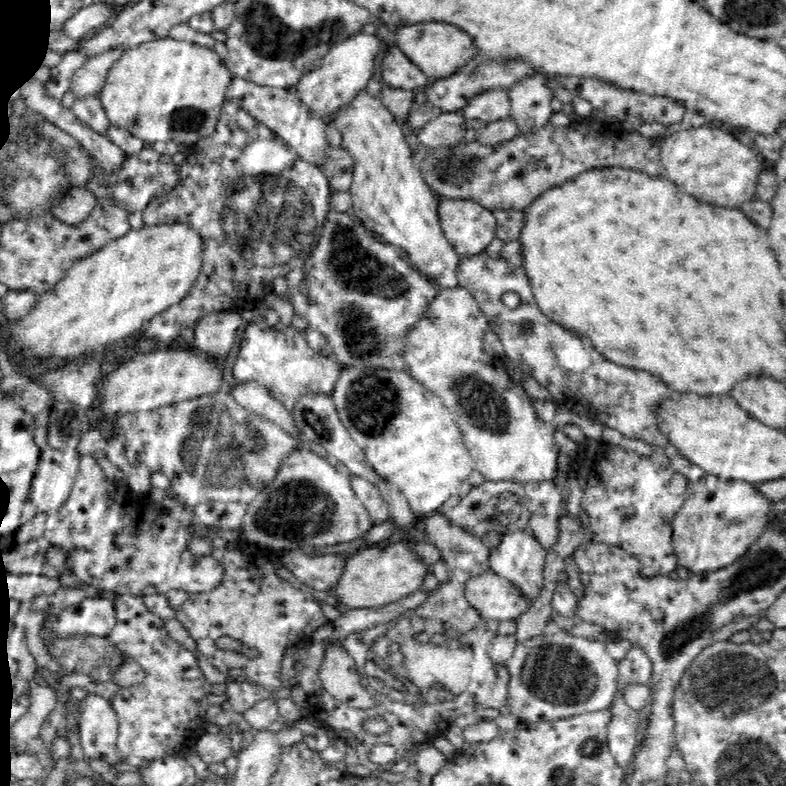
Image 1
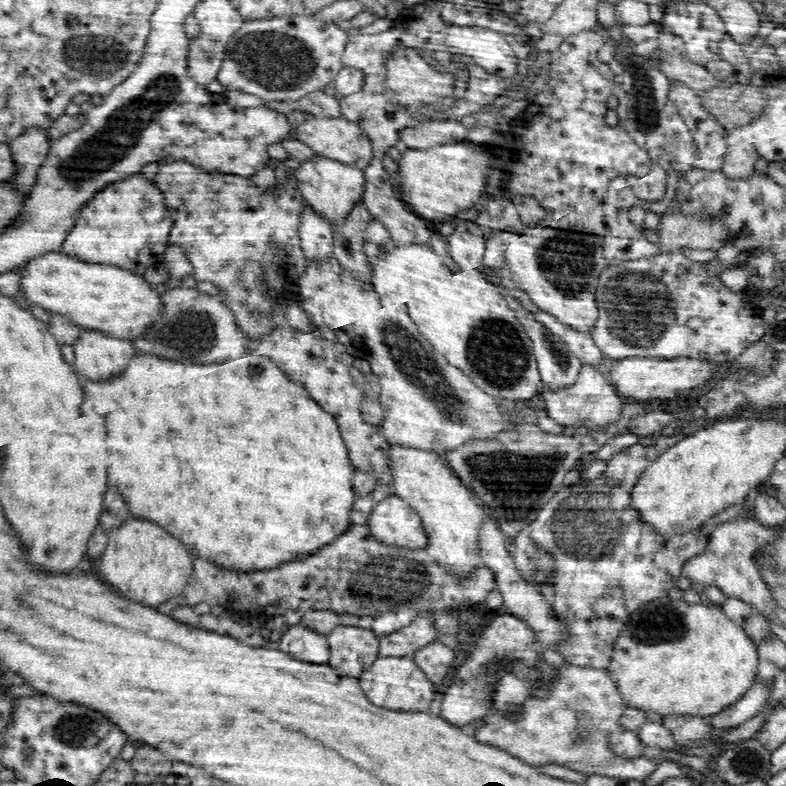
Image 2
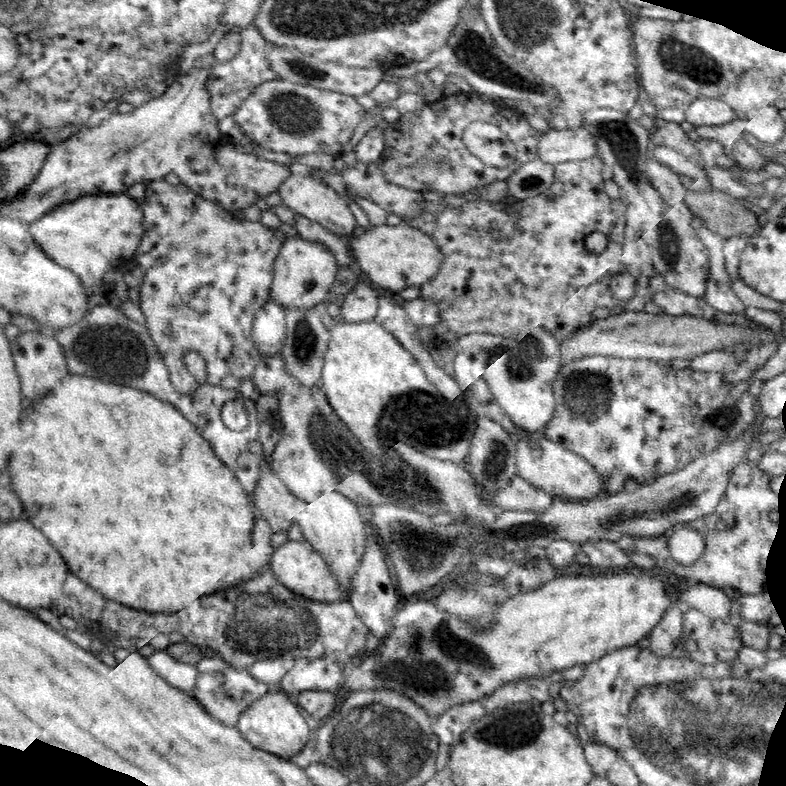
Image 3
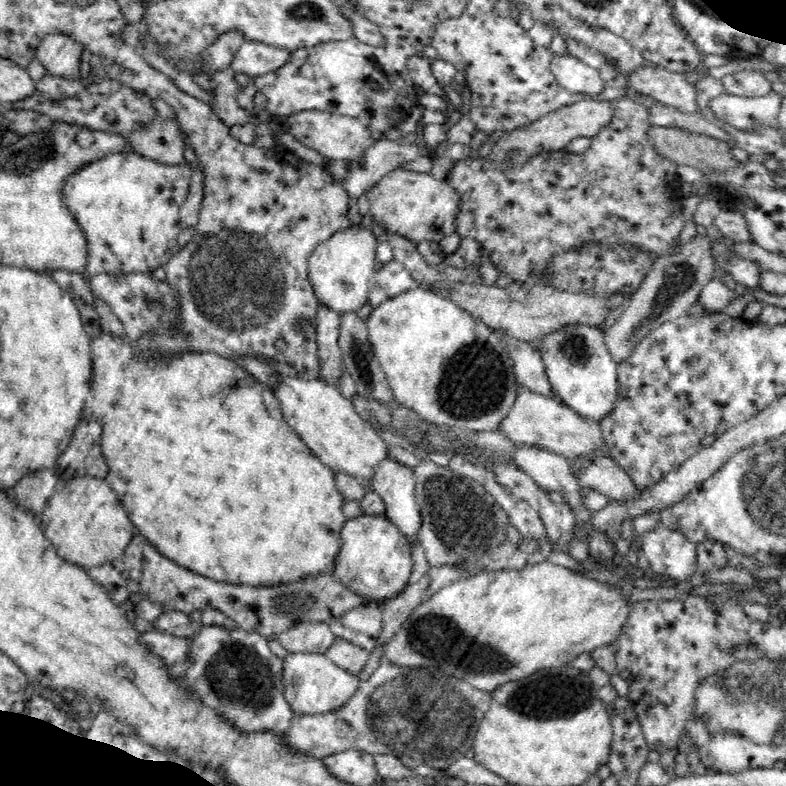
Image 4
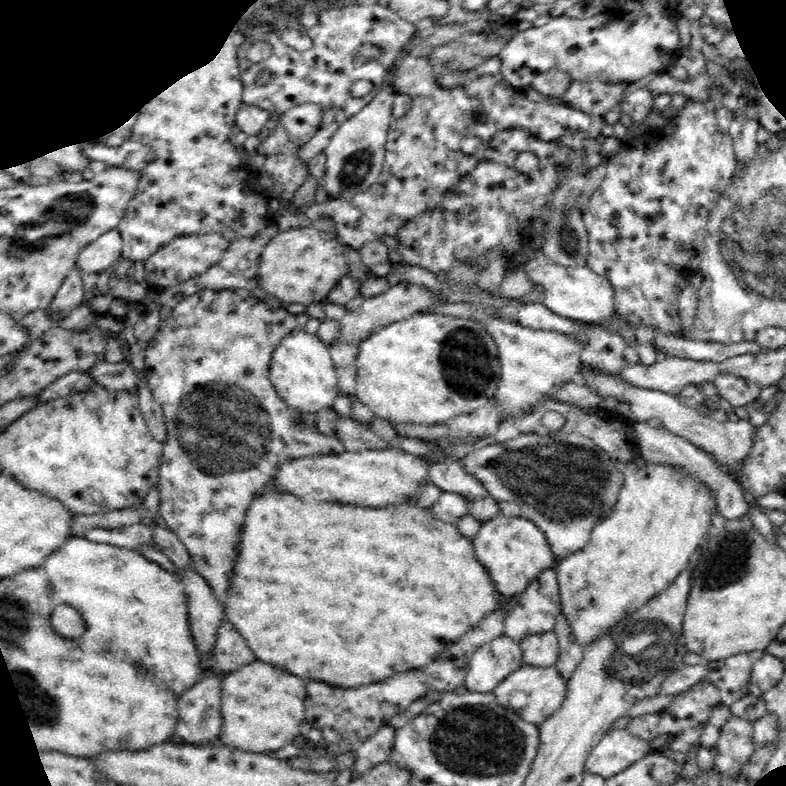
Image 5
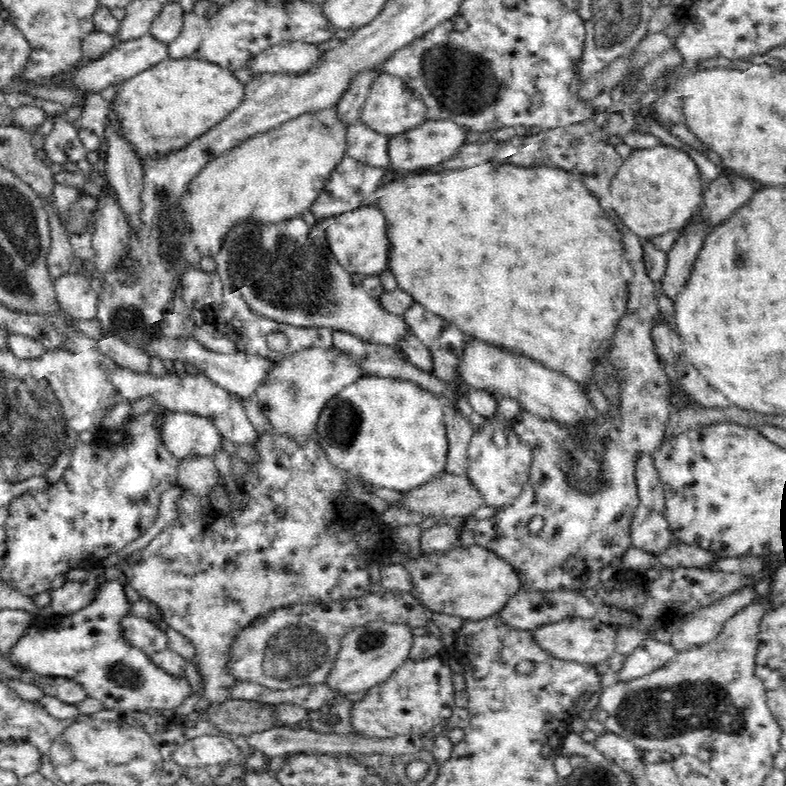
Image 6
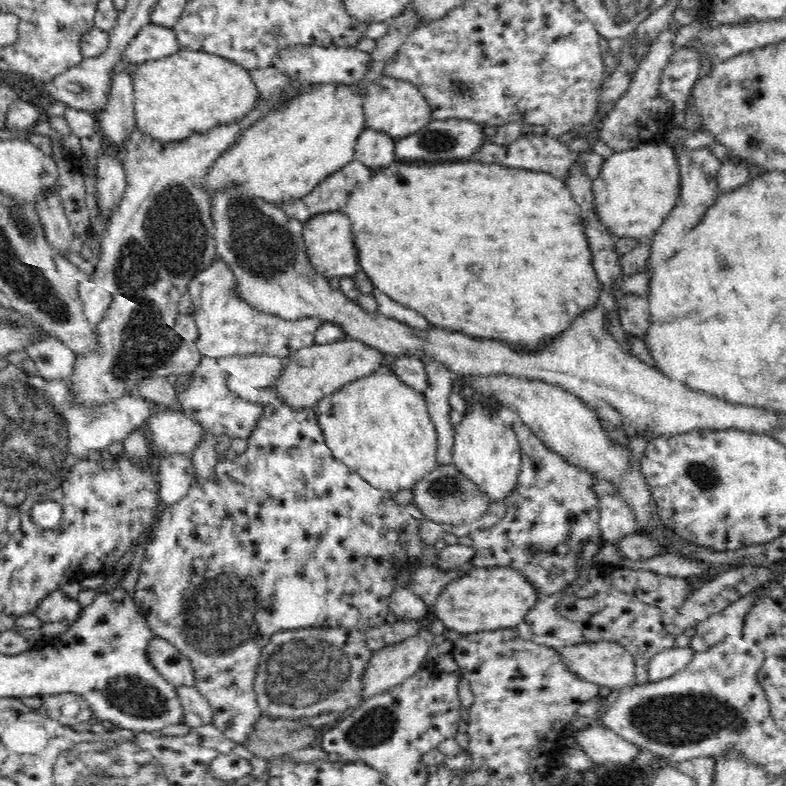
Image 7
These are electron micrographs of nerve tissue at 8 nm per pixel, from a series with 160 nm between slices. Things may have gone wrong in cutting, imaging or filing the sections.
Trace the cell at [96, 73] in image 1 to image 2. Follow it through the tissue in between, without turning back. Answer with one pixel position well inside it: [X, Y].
[749, 704]

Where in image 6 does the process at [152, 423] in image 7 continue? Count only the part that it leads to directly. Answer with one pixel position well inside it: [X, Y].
[187, 435]

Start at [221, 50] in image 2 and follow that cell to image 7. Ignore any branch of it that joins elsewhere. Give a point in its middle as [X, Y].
[666, 664]

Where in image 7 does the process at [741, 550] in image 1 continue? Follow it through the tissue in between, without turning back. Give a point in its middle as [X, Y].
[726, 489]

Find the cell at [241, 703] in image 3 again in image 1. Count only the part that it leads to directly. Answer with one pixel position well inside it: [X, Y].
[488, 108]

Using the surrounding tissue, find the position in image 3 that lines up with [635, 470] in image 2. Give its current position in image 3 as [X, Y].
[542, 583]

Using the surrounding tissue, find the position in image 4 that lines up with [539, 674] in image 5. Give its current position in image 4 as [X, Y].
[327, 666]

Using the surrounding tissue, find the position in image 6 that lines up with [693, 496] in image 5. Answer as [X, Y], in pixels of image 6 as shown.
[160, 222]

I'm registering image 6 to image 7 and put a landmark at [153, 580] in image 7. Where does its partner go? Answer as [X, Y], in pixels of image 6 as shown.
[150, 569]

